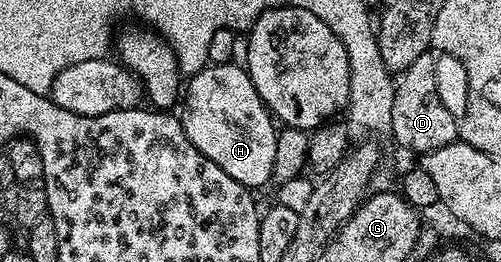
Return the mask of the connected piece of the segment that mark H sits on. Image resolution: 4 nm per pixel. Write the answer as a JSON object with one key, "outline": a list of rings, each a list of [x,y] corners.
{"outline":[[[235,62],[208,64],[197,75],[190,77],[186,81],[185,95],[181,100],[181,119],[189,142],[193,142],[201,155],[209,158],[209,162],[217,162],[217,166],[221,166],[229,178],[237,178],[237,182],[245,187],[258,190],[266,180],[272,179],[273,158],[277,154],[277,124],[263,105],[257,90],[251,86],[251,75],[246,67],[239,65],[238,68],[237,65]]]}

